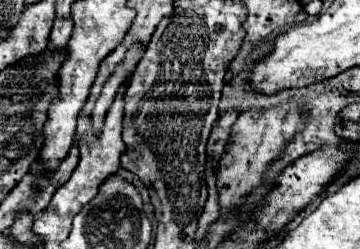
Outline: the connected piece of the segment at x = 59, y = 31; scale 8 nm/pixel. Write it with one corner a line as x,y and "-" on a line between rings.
57,18
55,24
53,24
53,30
51,30
49,46
65,46
67,40
69,40
69,36
71,36
71,28
73,28
71,18
67,18
67,20

